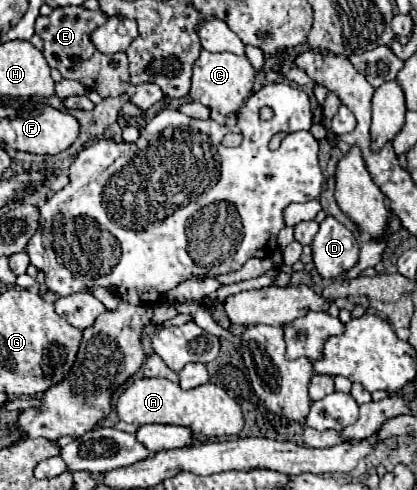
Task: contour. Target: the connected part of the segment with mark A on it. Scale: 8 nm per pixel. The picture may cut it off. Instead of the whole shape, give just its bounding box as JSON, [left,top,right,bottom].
[116,379,244,437]

